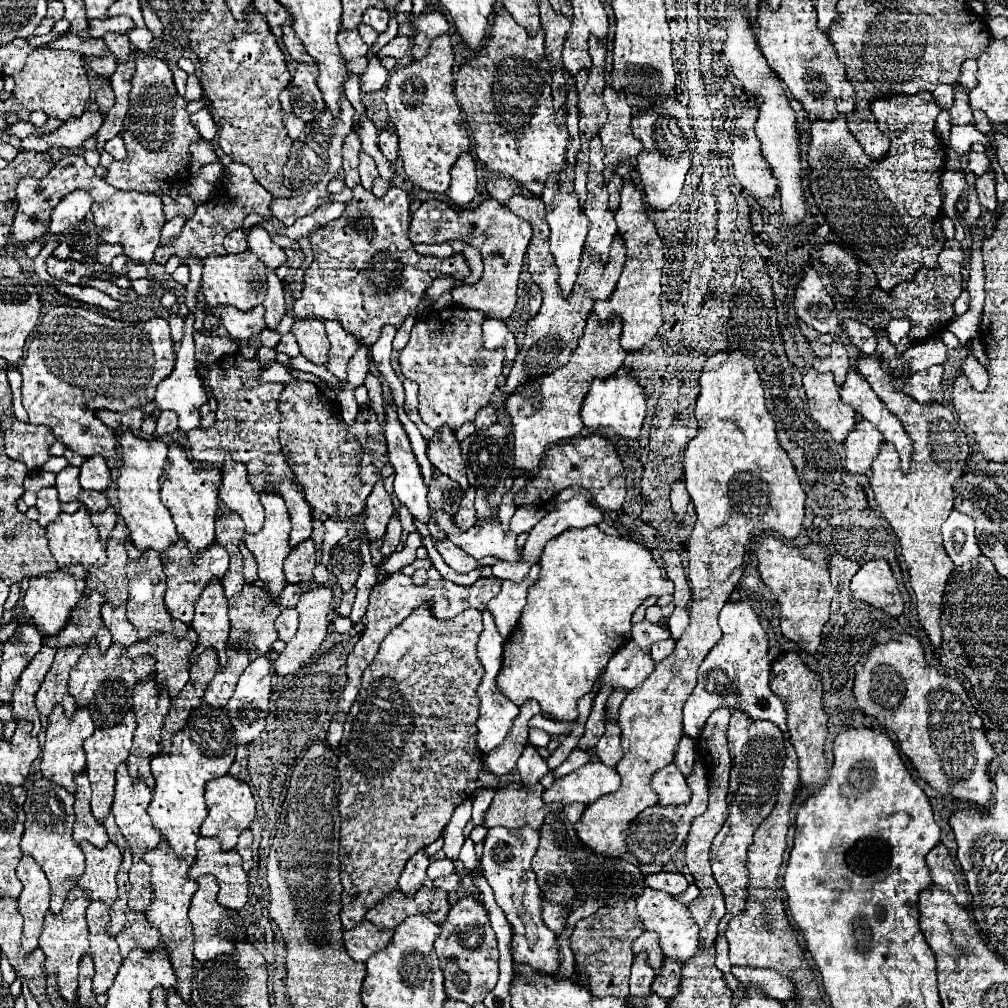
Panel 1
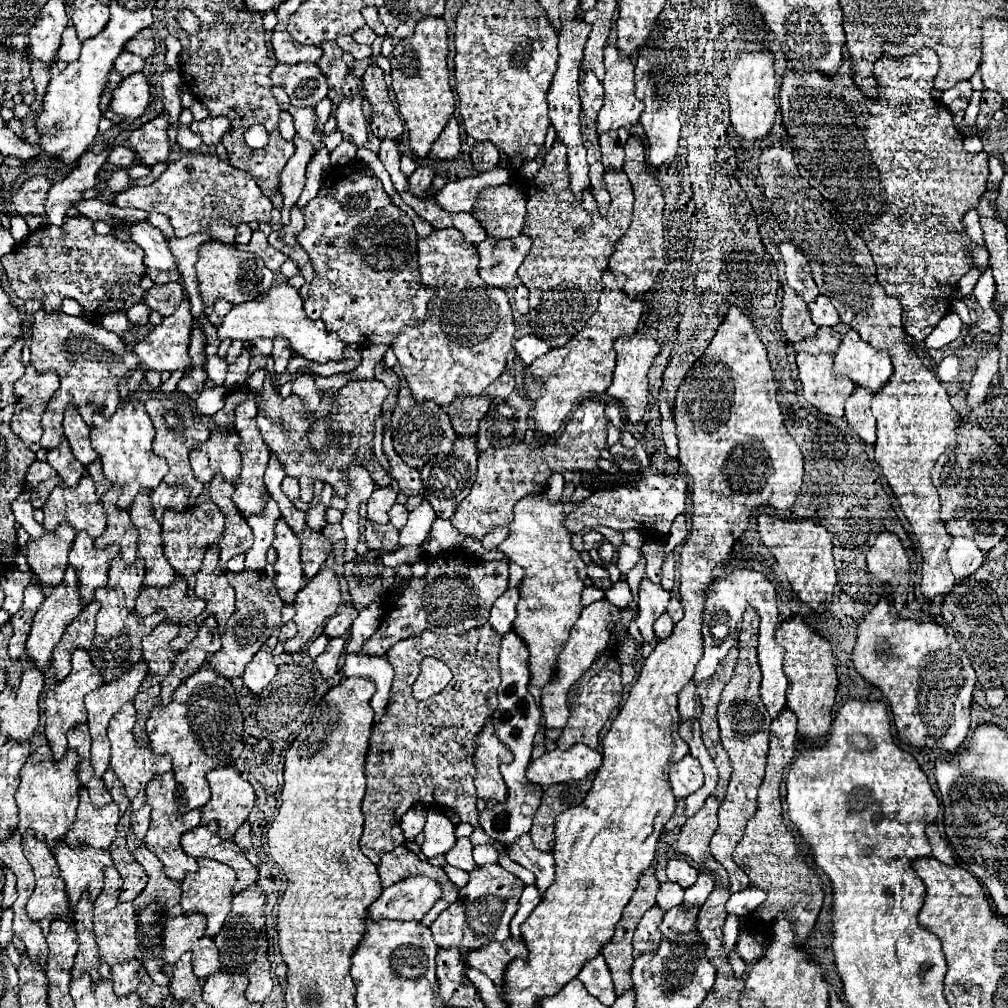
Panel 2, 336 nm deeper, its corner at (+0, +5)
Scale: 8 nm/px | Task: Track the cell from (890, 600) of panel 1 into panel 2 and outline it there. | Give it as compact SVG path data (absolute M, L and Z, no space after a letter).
M883 532L869 550L865 566L869 574L893 588L893 606L897 612L901 612L907 602L909 560L899 538L891 532Z

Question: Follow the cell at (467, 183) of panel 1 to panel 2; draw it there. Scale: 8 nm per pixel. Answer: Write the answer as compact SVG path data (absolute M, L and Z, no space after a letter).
M451 116L447 128L441 132L437 142L433 144L429 158L433 160L453 160L459 154L461 148L461 136L459 136L459 122L455 116Z

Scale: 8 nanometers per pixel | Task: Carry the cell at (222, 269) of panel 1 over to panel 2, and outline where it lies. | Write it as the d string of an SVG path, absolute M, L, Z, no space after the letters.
M211 240L199 246L199 260L195 264L197 278L199 278L199 290L203 298L203 312L211 314L217 300L227 300L231 304L243 304L249 300L255 300L257 296L263 296L273 286L273 272L263 264L261 256L253 252L243 252L225 246L223 242Z

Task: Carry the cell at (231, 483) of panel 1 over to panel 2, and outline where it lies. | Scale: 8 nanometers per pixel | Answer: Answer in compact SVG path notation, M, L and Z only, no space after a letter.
M213 430L211 438L189 456L195 478L201 484L209 484L215 472L221 472L225 482L235 486L241 476L241 452L237 450L239 442L237 432Z

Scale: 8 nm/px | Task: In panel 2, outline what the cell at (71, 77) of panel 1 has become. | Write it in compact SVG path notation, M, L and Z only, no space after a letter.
M25 78L21 82L21 96L23 96L23 102L29 104L29 106L35 102L35 88L33 88L33 80L31 78Z

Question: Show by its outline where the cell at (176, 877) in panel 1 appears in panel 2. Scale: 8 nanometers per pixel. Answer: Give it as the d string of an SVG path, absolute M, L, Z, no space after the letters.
M167 772L163 776L155 776L153 782L149 784L149 788L145 790L147 792L147 804L151 806L151 828L145 836L145 846L157 854L157 858L163 862L163 868L167 870L165 874L171 876L173 882L183 882L183 876L189 872L189 870L197 870L197 860L195 858L189 858L179 840L181 836L193 828L189 826L189 816L179 816L177 814L177 808L175 808L175 790L177 790L177 782L173 780L173 772Z

